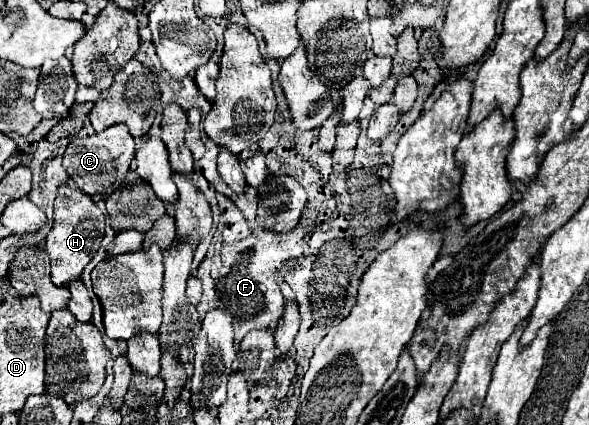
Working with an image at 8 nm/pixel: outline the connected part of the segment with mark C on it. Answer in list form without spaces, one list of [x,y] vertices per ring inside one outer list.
[[[124,123],[112,125],[104,129],[102,133],[94,133],[90,137],[78,137],[68,145],[68,153],[64,159],[64,167],[68,175],[74,179],[74,183],[88,195],[110,195],[116,191],[130,169],[130,163],[134,159],[134,137],[128,133],[128,127]]]

